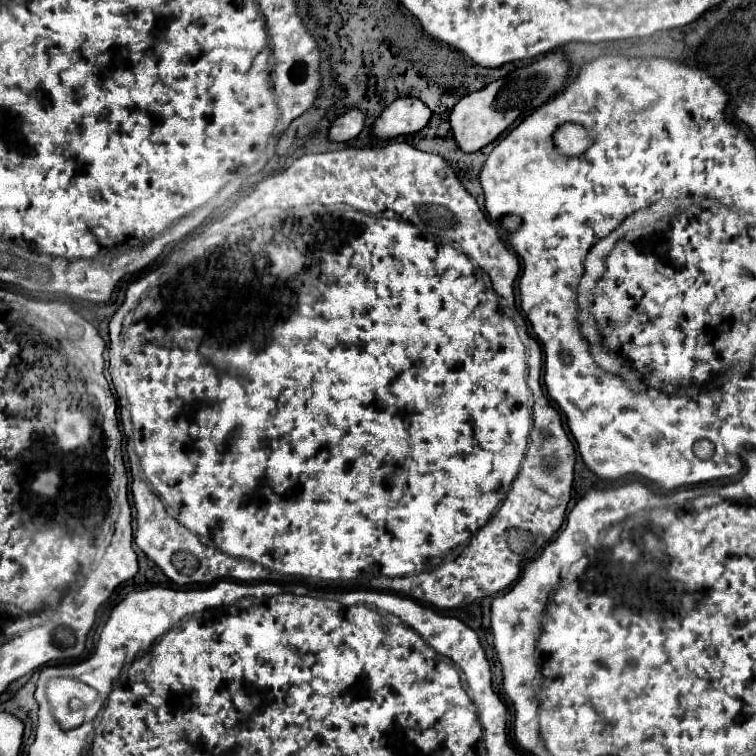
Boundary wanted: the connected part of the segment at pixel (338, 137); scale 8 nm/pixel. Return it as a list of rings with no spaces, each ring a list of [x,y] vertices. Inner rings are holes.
[[[351,109],[333,121],[333,125],[329,127],[327,139],[337,141],[337,143],[349,141],[349,139],[357,137],[363,127],[365,127],[365,113],[359,109]]]

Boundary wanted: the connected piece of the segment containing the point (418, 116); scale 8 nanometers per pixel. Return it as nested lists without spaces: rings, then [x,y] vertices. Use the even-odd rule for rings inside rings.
[[[399,97],[391,105],[387,105],[381,115],[373,121],[371,137],[373,139],[393,139],[397,135],[417,133],[427,125],[431,111],[419,99]]]

